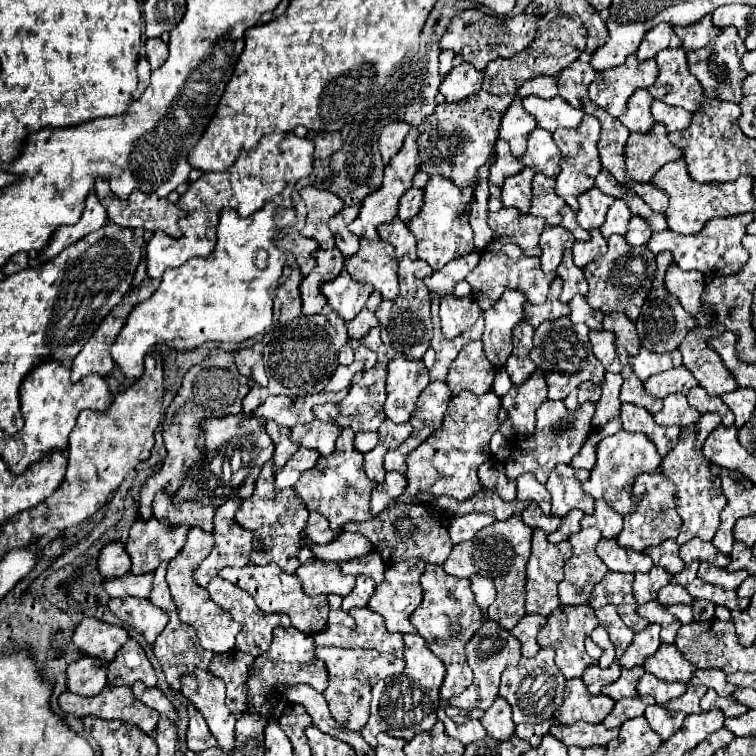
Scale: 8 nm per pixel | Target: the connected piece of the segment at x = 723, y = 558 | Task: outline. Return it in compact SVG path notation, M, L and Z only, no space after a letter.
M690 539L680 547L680 557L688 565L692 561L706 561L716 567L726 567L730 563L730 557L720 553L710 541L700 541L700 539Z

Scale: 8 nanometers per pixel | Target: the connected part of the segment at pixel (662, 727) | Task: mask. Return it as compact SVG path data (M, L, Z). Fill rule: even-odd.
M650 705L650 707L646 707L644 717L648 719L650 727L662 737L662 741L666 741L682 727L682 721L684 721L686 715L676 713L676 711L668 711L660 705Z

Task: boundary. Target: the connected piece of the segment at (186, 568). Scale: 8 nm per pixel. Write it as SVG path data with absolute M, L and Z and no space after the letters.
M198 527L190 529L188 533L188 539L186 539L186 545L182 547L182 551L178 553L178 557L174 557L170 561L170 567L168 567L168 575L166 575L166 581L168 581L168 587L172 591L172 597L178 605L178 615L180 615L180 621L182 623L188 623L196 629L196 635L200 639L200 645L212 653L226 653L234 647L234 639L236 635L240 633L242 625L236 623L230 613L226 613L224 609L220 609L218 605L214 605L214 601L210 599L210 593L206 589L202 589L200 585L194 583L192 575L196 571L196 567L210 555L210 549L214 547L214 535L212 533L206 533Z

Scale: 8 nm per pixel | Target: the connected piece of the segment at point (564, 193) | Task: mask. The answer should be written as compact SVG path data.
M584 115L582 123L576 129L556 129L554 141L562 151L562 171L556 177L556 193L574 209L578 211L578 195L586 189L594 187L594 179L602 169L598 157L598 137L600 137L600 121L594 115Z

